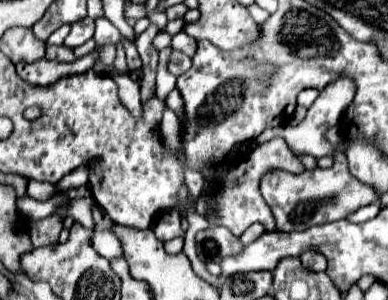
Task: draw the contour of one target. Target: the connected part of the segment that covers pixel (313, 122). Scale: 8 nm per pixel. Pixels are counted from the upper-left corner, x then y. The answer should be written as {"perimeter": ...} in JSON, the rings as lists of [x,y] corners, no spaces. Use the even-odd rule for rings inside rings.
{"perimeter":[[[337,79],[335,83],[327,85],[327,87],[321,91],[321,95],[317,97],[317,101],[309,107],[307,117],[303,119],[303,123],[299,123],[299,125],[279,125],[279,127],[275,127],[275,129],[267,129],[265,133],[259,135],[259,139],[283,137],[283,139],[287,141],[289,149],[291,149],[297,157],[301,157],[301,155],[313,155],[315,159],[321,159],[321,157],[325,157],[325,155],[333,155],[335,151],[345,151],[343,145],[333,145],[333,143],[329,143],[327,137],[325,137],[325,131],[329,131],[331,127],[335,127],[335,125],[341,121],[343,111],[345,111],[347,105],[351,103],[353,95],[355,95],[355,85],[351,83],[351,79]]]}

